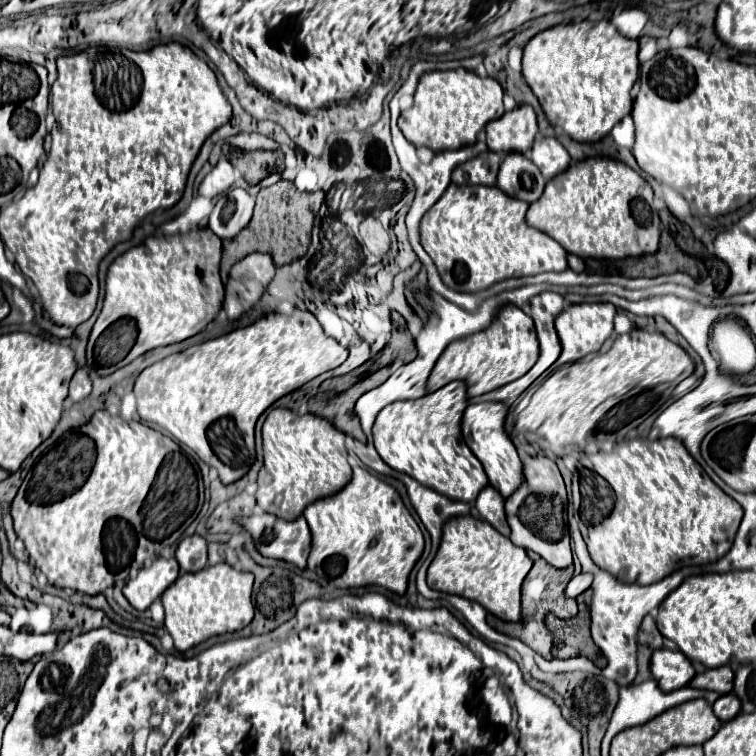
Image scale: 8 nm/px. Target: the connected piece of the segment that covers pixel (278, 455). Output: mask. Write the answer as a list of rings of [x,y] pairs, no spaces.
[[[274,408],[266,416],[266,422],[262,426],[262,440],[264,440],[264,468],[258,474],[256,502],[268,514],[280,516],[284,520],[296,520],[310,502],[336,494],[352,478],[352,468],[346,460],[348,452],[344,444],[344,434],[326,418],[314,414],[300,416],[288,408]]]

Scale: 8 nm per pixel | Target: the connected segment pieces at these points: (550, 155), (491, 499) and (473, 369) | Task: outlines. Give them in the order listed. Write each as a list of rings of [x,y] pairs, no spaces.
[[[538,136],[530,152],[532,152],[532,162],[538,166],[538,170],[546,180],[564,172],[572,162],[566,148],[556,138],[548,136]]]
[[[486,486],[478,494],[474,506],[478,508],[480,516],[486,522],[490,522],[500,534],[504,534],[504,536],[510,534],[510,528],[508,528],[508,522],[506,522],[506,514],[504,514],[504,498],[500,496],[500,492],[496,492],[496,488]]]
[[[506,304],[498,310],[498,314],[494,316],[486,330],[454,340],[442,352],[430,374],[428,392],[438,390],[452,380],[464,380],[468,384],[468,396],[470,398],[480,396],[494,390],[496,386],[508,384],[524,376],[536,364],[536,360],[538,360],[538,338],[532,318],[526,316],[518,306]]]

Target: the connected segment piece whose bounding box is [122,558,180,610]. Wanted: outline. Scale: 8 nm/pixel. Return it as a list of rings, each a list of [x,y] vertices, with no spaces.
[[[158,558],[152,566],[142,568],[134,580],[124,586],[124,596],[136,610],[146,610],[162,592],[176,582],[180,566],[174,558]]]

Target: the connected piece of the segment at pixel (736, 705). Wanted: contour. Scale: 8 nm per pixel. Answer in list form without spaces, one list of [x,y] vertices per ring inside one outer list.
[[[732,692],[720,696],[720,698],[714,702],[714,714],[716,714],[722,722],[732,720],[738,712],[740,712],[740,700],[738,700],[736,694],[732,694]]]

